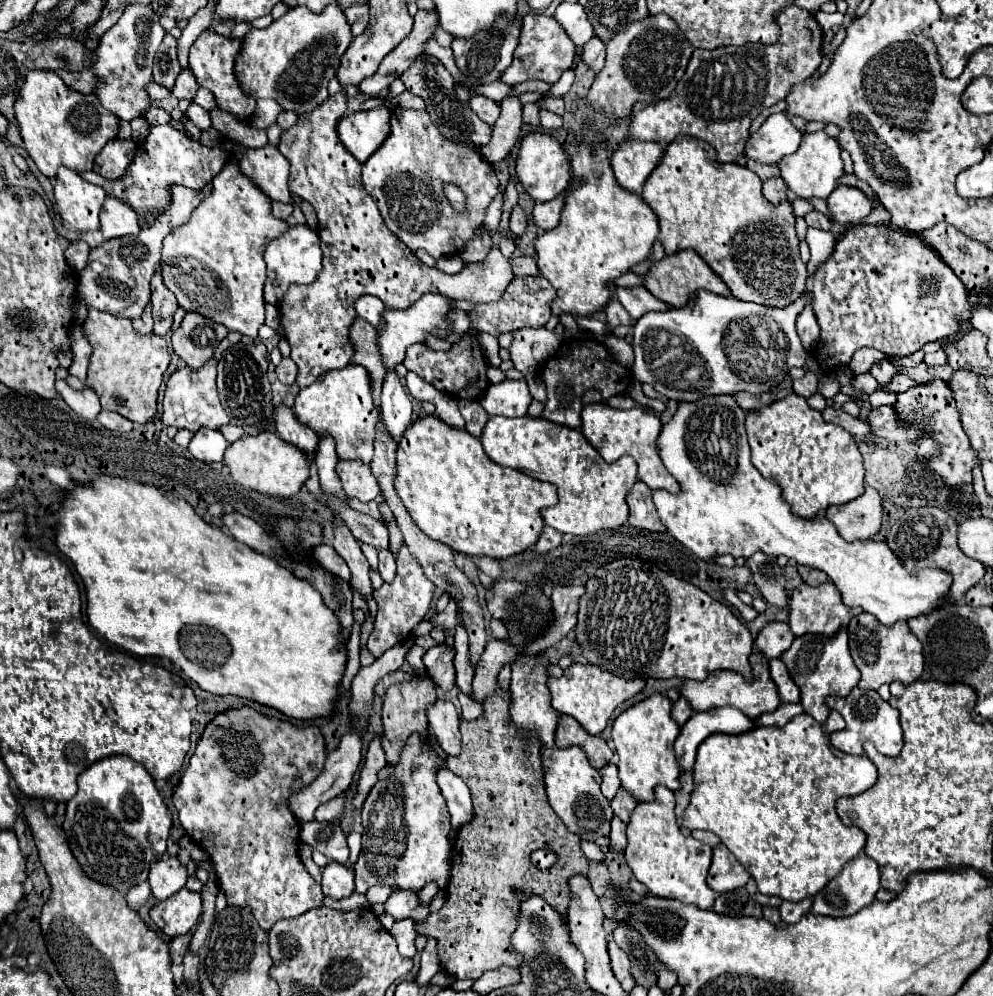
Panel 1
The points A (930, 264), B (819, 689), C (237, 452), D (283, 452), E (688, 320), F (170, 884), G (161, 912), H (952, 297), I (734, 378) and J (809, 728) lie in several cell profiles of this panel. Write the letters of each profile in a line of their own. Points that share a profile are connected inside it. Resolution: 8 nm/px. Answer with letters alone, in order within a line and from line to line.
A H
B
C D
E I
F
G
J

